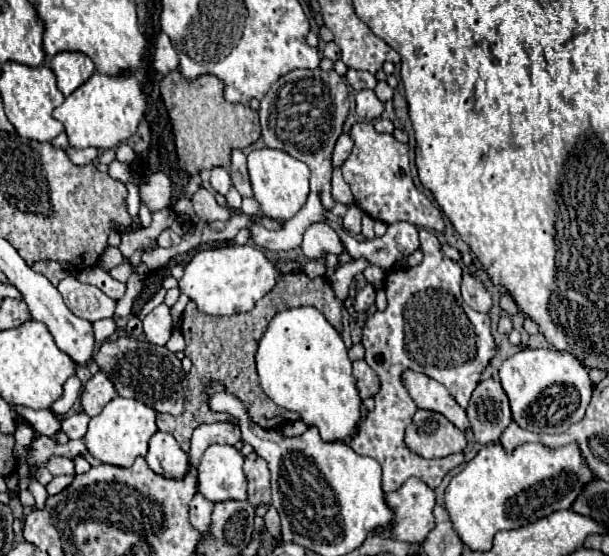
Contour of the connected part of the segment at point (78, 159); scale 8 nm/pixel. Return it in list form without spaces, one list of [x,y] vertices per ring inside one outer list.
[[[88,147],[86,151],[70,151],[68,149],[66,153],[74,165],[88,165],[88,163],[94,163],[98,157],[98,149],[94,149],[94,147]]]

